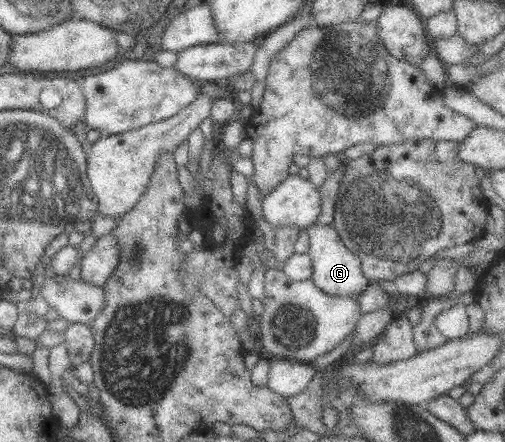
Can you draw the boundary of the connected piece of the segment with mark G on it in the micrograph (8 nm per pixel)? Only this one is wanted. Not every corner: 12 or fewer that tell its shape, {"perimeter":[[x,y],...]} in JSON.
{"perimeter":[[331,226],[307,229],[311,282],[358,297],[361,261]]}

